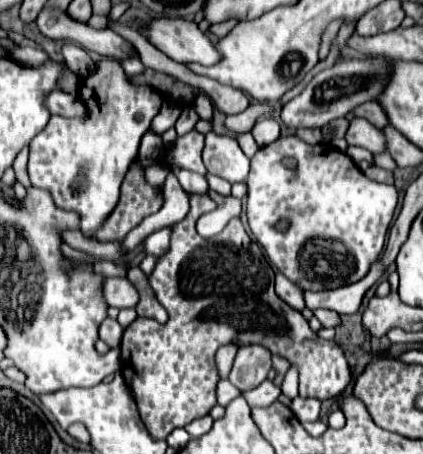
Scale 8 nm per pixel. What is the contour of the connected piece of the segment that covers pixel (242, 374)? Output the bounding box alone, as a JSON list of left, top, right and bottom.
[228,344,272,392]

